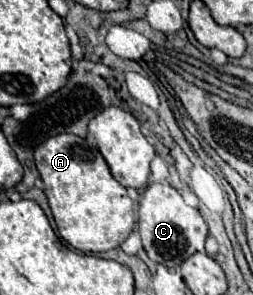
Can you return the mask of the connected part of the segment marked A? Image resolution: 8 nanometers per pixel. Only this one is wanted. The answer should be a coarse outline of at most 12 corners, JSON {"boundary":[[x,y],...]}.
{"boundary":[[60,133],[34,161],[58,233],[102,253],[134,201],[98,147]]}

